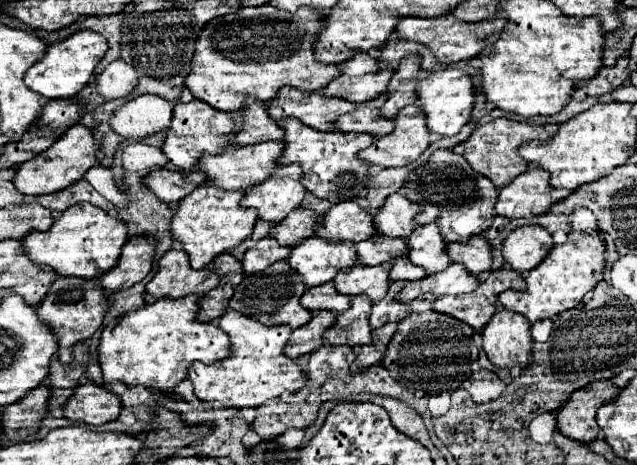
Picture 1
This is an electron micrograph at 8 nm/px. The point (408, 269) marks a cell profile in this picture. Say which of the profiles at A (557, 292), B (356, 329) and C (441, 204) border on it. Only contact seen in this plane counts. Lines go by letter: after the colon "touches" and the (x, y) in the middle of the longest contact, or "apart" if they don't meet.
A: apart
B: apart
C: apart

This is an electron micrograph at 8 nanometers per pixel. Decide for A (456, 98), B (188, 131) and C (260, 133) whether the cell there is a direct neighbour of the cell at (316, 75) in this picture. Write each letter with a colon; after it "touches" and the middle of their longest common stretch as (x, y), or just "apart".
A: apart
B: touches (215, 107)
C: touches (254, 97)

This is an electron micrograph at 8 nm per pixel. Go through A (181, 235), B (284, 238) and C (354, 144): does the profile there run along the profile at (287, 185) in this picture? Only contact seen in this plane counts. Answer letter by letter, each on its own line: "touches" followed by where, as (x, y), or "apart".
A: touches (248, 207)
B: touches (286, 216)
C: touches (301, 177)

